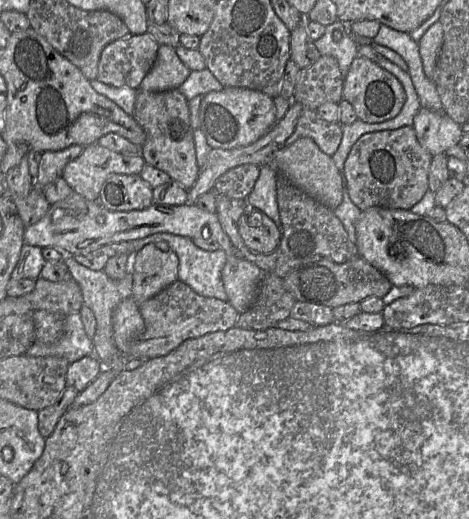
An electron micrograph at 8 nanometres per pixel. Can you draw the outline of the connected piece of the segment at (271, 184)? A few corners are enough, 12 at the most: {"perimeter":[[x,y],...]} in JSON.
{"perimeter":[[261,165],[245,201],[260,209],[280,229],[276,197],[278,173]]}

